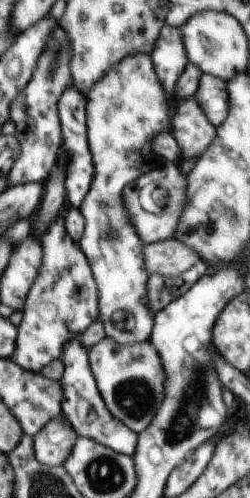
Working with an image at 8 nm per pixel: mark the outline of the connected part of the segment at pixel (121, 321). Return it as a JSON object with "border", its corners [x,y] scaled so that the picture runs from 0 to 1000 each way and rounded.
{"border":[[[536,106],[468,124],[344,185],[344,245],[352,289],[376,317],[376,361],[360,386],[316,414],[340,434],[340,470],[316,492],[352,520],[372,556],[388,566],[396,602],[396,641],[420,655],[428,677],[452,679],[488,693],[568,691],[608,677],[624,631],[600,622],[592,590],[596,550],[580,540],[576,494],[532,448],[516,442],[516,426],[500,420],[496,382],[568,349],[616,339],[652,337],[656,317],[612,303],[604,285],[648,263],[672,263],[688,251],[688,215],[660,195],[660,179],[628,155],[624,135],[604,110]]]}

